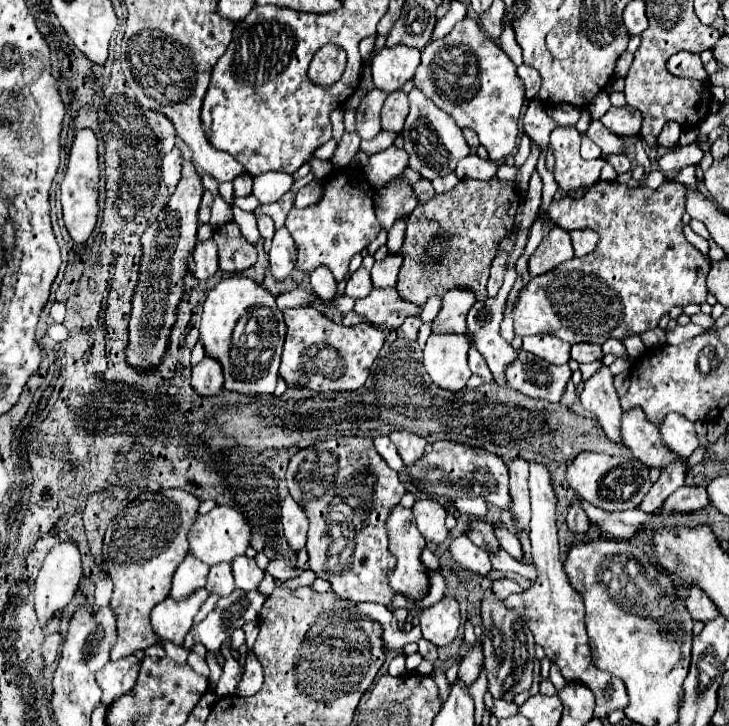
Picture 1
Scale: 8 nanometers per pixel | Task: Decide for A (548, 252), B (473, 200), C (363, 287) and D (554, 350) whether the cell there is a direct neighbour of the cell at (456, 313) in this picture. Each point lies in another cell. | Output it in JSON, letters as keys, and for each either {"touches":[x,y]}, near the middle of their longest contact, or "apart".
{"A":"apart","B":{"touches":[463,287]},"C":"apart","D":"apart"}

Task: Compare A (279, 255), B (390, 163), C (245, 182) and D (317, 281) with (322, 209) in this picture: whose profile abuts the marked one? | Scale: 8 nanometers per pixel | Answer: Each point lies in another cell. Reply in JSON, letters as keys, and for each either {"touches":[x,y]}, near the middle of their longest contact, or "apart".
{"A":{"touches":[294,243]},"B":{"touches":[367,181]},"C":"apart","D":{"touches":[328,269]}}

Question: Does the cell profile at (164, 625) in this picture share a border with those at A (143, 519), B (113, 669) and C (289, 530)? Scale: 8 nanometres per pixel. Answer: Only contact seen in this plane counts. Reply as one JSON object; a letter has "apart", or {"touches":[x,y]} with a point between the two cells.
{"A":{"touches":[150,620]},"B":"apart","C":"apart"}

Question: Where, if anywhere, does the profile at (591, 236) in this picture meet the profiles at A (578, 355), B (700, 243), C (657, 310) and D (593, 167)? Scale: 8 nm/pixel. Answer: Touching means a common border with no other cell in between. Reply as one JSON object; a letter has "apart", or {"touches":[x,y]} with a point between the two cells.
{"A":"apart","B":"apart","C":{"touches":[597,243]},"D":"apart"}

